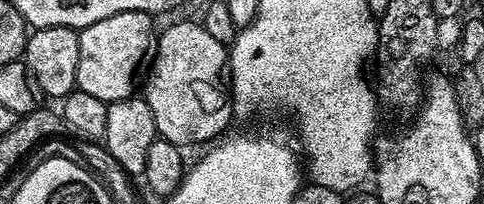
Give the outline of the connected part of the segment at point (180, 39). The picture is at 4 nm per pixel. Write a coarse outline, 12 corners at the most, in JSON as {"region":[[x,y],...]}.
{"region":[[201,21],[157,35],[144,97],[158,137],[230,122],[227,47]]}

